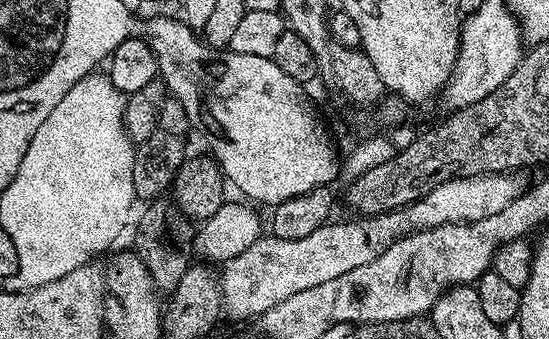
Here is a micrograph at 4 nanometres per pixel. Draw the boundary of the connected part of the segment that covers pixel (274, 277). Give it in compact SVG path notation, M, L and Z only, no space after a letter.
M485 172L481 175L466 176L463 179L451 179L427 192L419 200L412 200L404 208L395 208L392 212L382 212L376 216L365 216L347 220L344 224L328 222L321 225L306 238L277 238L273 234L263 234L249 250L241 250L237 258L222 265L218 277L219 288L223 292L223 307L229 313L247 320L265 314L277 302L285 302L300 290L309 290L313 286L322 286L332 278L341 278L357 266L381 258L389 246L396 240L410 235L411 232L423 232L447 224L467 224L489 218L498 211L505 210L527 188L524 175L511 172Z

